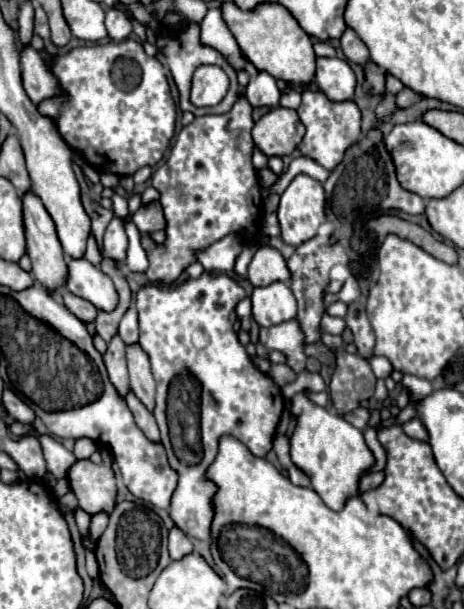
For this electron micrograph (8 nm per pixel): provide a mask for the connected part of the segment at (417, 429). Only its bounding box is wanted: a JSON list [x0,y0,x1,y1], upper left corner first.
[402,418,428,440]

